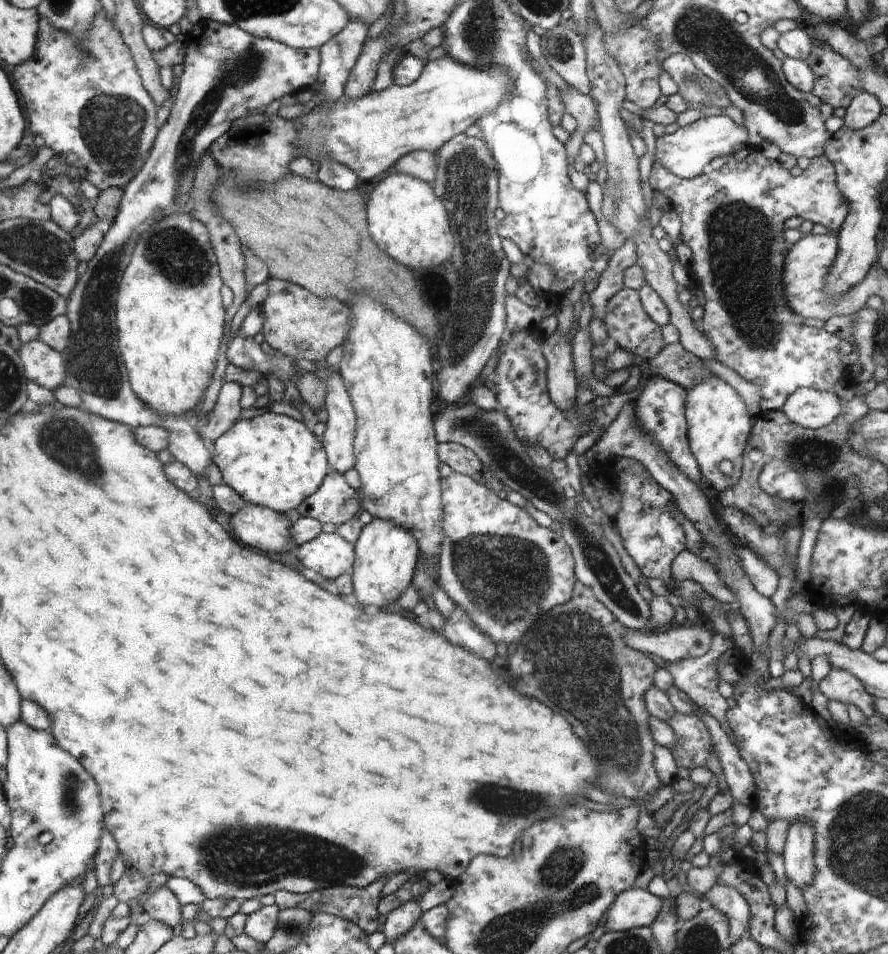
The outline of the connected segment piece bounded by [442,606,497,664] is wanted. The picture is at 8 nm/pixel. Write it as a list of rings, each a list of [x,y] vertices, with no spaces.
[[[454,606],[454,612],[446,616],[443,626],[442,634],[450,644],[462,646],[466,652],[472,652],[480,658],[488,658],[490,664],[494,662],[497,655],[495,642],[470,620],[460,606]]]

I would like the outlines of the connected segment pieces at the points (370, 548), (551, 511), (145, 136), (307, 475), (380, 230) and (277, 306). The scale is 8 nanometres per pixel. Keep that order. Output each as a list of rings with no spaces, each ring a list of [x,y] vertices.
[[[373,520],[361,529],[358,541],[354,544],[355,560],[352,581],[354,596],[366,606],[384,608],[392,604],[411,586],[414,572],[418,566],[420,546],[410,530],[390,522],[390,520]]]
[[[467,400],[444,406],[433,418],[438,443],[457,443],[472,450],[480,458],[482,465],[493,470],[505,486],[524,496],[537,510],[561,524],[560,534],[574,558],[575,578],[594,592],[596,600],[600,600],[614,614],[615,620],[632,631],[654,632],[648,601],[640,595],[637,584],[626,573],[618,552],[604,536],[602,526],[578,510],[575,498],[566,498],[562,491],[564,482],[545,469],[535,466],[528,458],[526,448],[514,434],[501,409],[486,412]]]
[[[101,10],[100,14],[93,21],[93,27],[86,36],[80,40],[78,36],[72,36],[70,32],[65,32],[64,29],[57,28],[52,21],[46,18],[40,18],[40,34],[37,36],[37,51],[31,59],[26,60],[26,63],[20,64],[18,68],[14,68],[12,76],[18,84],[19,95],[22,96],[26,108],[28,108],[28,116],[30,116],[30,130],[32,134],[40,138],[40,141],[45,146],[50,146],[56,154],[64,154],[66,162],[70,167],[78,168],[80,176],[83,180],[88,180],[94,184],[98,191],[107,190],[109,187],[124,189],[126,188],[145,167],[146,160],[149,159],[148,152],[153,149],[154,138],[158,132],[158,122],[156,122],[156,102],[148,96],[148,90],[144,90],[144,82],[140,82],[140,72],[136,72],[137,66],[134,66],[134,60],[128,52],[128,45],[125,44],[124,38],[121,36],[120,30],[114,25],[112,19],[107,18],[108,13]]]
[[[271,411],[250,420],[240,420],[213,444],[212,463],[219,468],[223,483],[230,486],[245,503],[264,506],[281,514],[290,512],[292,508],[298,509],[314,492],[319,491],[330,470],[324,446],[320,446],[304,423]]]
[[[388,174],[371,192],[366,204],[369,234],[375,244],[408,269],[445,264],[454,249],[450,218],[431,184],[410,174]]]
[[[271,277],[266,282],[268,297],[261,304],[262,334],[265,342],[274,350],[295,361],[305,358],[316,361],[325,360],[328,352],[342,345],[350,332],[350,307],[338,304],[338,300],[321,298],[310,293],[300,285]]]

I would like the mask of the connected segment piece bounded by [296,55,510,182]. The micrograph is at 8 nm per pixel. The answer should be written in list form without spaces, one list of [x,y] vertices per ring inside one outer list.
[[[450,56],[426,62],[420,77],[410,85],[399,86],[392,84],[384,90],[372,91],[358,100],[346,100],[340,98],[332,104],[330,112],[322,112],[320,108],[312,108],[309,112],[299,115],[296,120],[300,122],[298,128],[298,154],[312,156],[316,162],[320,162],[320,156],[330,156],[330,160],[336,160],[338,164],[344,164],[350,168],[360,182],[372,180],[394,167],[402,156],[406,156],[414,150],[428,150],[437,153],[440,148],[454,136],[463,132],[476,123],[484,114],[494,112],[503,102],[506,94],[510,92],[510,80],[506,76],[506,70],[482,70],[470,68],[460,62],[456,62]]]

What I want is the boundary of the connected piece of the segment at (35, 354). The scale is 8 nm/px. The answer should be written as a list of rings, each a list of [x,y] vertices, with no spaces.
[[[39,340],[21,344],[18,350],[28,380],[52,391],[65,384],[68,369],[61,352]]]

